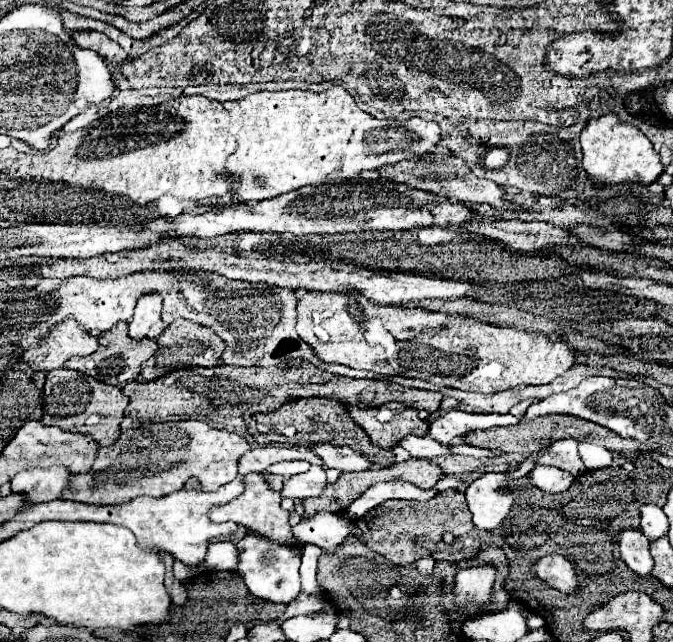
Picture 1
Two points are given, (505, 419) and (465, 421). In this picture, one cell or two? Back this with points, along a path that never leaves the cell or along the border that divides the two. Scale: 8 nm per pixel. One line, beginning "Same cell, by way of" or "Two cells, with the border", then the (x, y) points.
Same cell, by way of (485, 421)

